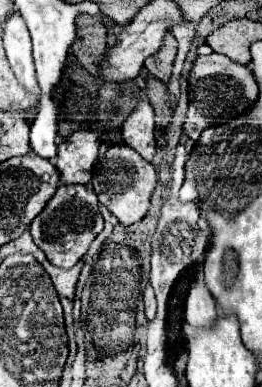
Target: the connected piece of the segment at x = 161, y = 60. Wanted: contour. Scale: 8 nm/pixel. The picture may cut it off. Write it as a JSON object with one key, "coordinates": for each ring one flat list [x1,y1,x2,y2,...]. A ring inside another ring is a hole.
{"coordinates":[[167,31,167,37,163,39,163,49,159,49,159,53,153,53,151,57,147,57,147,61,143,63,143,67,157,79,161,81,169,81,171,75,171,67,173,67,173,59,177,53,177,41,171,35,171,31]]}

